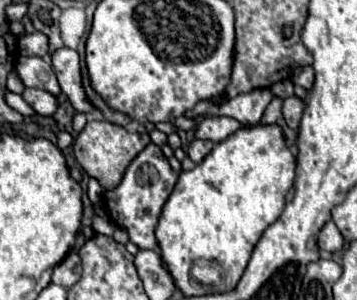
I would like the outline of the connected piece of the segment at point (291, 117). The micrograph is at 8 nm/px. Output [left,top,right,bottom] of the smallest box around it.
[282,96,306,130]

